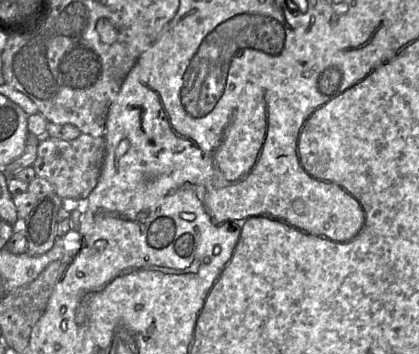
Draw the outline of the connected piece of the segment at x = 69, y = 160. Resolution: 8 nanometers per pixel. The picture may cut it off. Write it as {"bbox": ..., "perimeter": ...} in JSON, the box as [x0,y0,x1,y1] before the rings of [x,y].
{"bbox":[32,133,106,199],"perimeter":[[[81,133],[73,140],[39,137],[37,157],[32,167],[36,176],[48,180],[62,199],[87,199],[101,175],[106,155],[104,137]]]}

